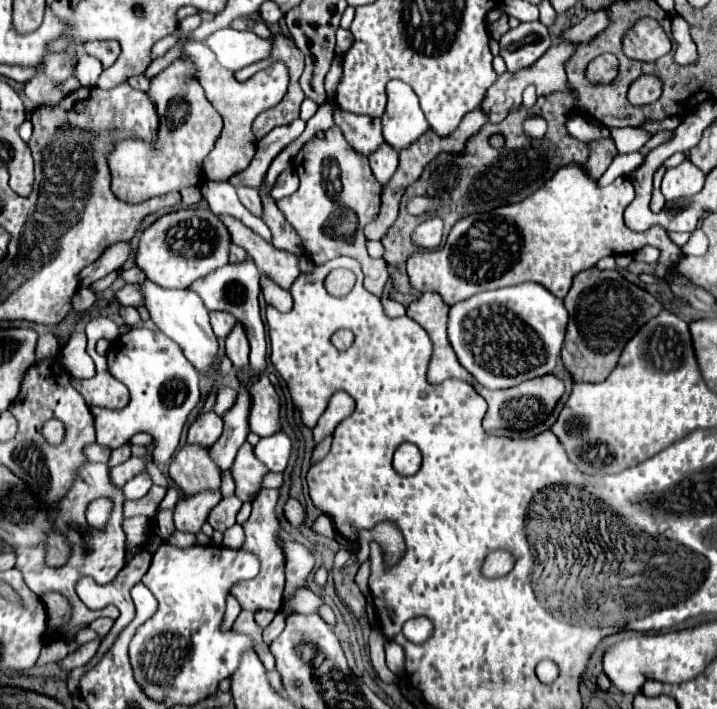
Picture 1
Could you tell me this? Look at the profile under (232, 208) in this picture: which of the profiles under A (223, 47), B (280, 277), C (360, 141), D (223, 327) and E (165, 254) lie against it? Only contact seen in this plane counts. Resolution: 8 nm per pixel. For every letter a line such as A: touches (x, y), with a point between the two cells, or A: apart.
A: apart
B: touches (246, 227)
C: apart
D: apart
E: touches (212, 211)

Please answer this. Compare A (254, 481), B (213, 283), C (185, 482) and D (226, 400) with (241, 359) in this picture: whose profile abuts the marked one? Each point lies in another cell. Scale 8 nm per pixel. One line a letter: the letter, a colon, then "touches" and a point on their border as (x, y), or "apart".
A: apart
B: touches (248, 340)
C: apart
D: apart

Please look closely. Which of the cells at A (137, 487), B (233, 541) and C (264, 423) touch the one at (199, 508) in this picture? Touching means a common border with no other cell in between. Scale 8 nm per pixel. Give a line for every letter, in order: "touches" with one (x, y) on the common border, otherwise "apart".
A: apart
B: apart
C: apart

